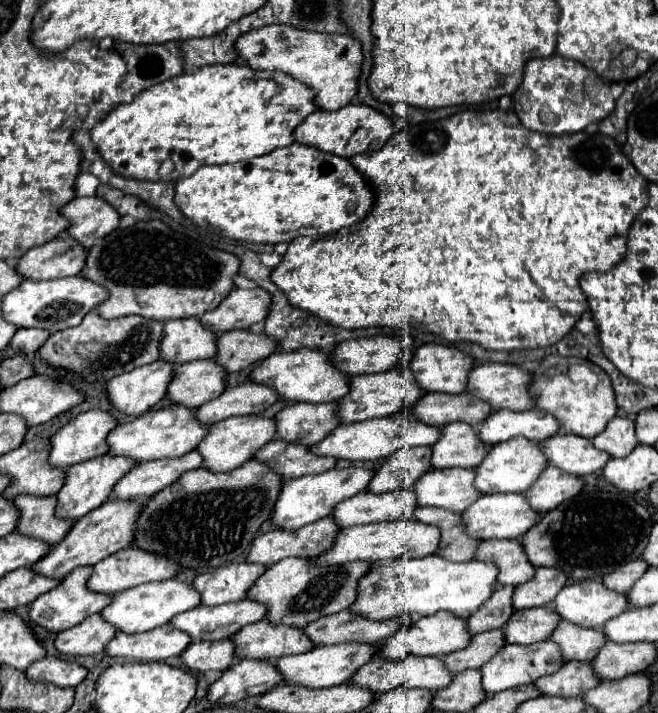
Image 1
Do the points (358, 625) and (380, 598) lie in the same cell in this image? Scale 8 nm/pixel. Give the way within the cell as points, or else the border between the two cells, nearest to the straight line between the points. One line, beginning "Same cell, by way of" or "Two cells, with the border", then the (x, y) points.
Two cells, with the border (350, 608), (359, 615), (364, 615), (366, 618), (374, 619), (377, 621), (383, 619), (399, 618), (399, 615), (404, 614), (414, 615), (415, 618)

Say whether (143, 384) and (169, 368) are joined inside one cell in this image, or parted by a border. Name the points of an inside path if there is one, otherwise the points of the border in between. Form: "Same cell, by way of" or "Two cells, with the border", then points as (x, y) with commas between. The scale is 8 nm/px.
Same cell, by way of (157, 376)

